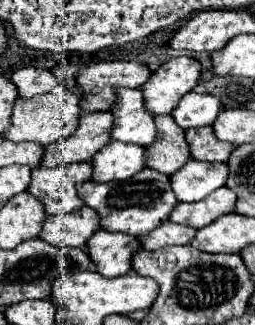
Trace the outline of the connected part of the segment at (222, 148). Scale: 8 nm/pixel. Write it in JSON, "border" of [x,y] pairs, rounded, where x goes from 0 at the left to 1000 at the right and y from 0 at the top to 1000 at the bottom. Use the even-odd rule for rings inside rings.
{"border":[[[831,391],[737,397],[729,434],[745,452],[745,483],[769,495],[894,495],[910,471],[910,440],[855,434],[831,409]]]}

